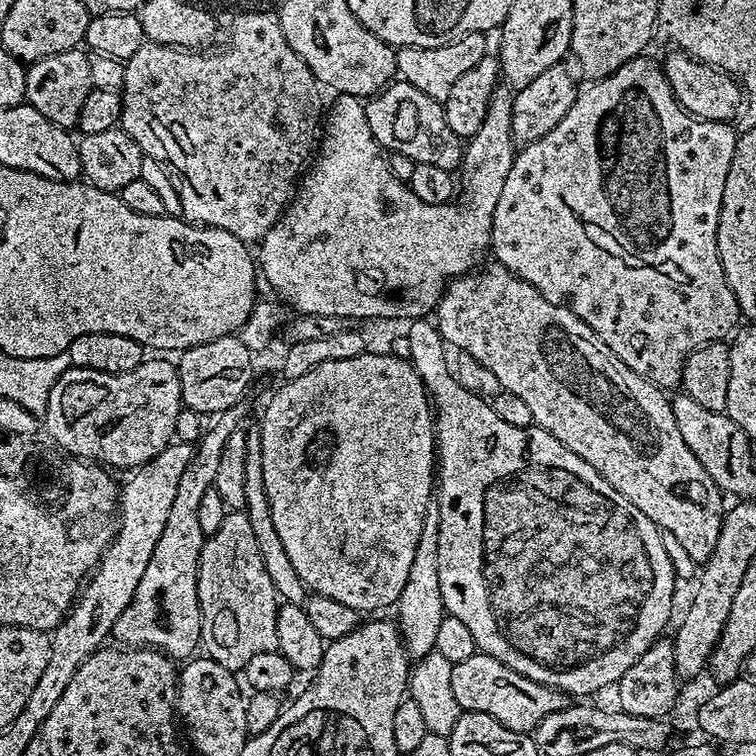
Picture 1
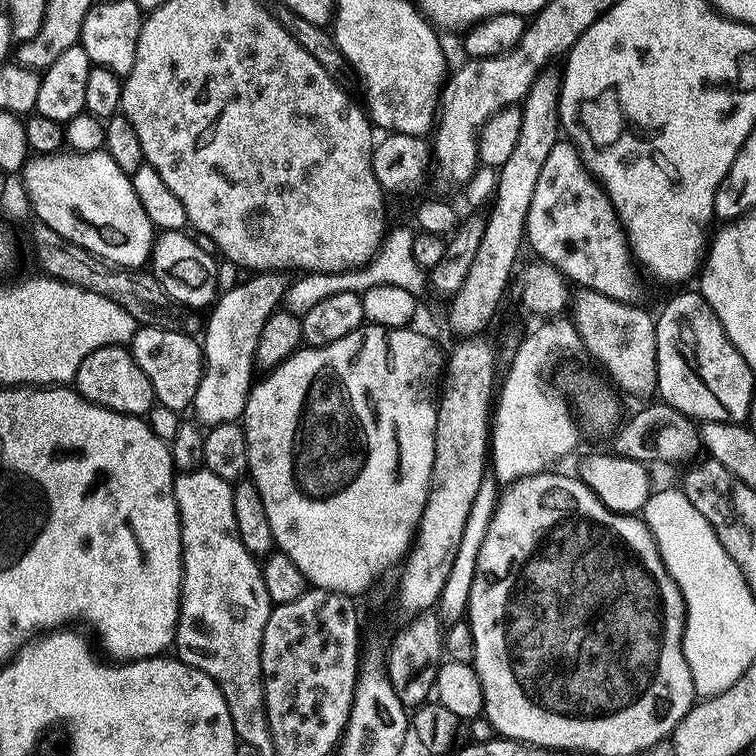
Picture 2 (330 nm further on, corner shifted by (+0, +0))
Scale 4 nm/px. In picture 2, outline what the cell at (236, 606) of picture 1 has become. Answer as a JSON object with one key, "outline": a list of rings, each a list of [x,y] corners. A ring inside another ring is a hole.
{"outline":[[[197,470],[194,472],[182,472],[175,477],[172,485],[176,495],[176,505],[180,511],[180,541],[184,551],[184,578],[180,581],[180,616],[176,619],[176,638],[174,641],[175,655],[183,664],[189,664],[191,668],[202,670],[215,682],[222,690],[222,698],[226,698],[226,706],[230,710],[230,718],[234,722],[236,739],[241,744],[250,744],[258,746],[262,754],[272,752],[272,735],[268,729],[268,715],[264,709],[264,675],[262,674],[262,634],[266,630],[266,622],[270,618],[273,610],[273,603],[268,597],[266,582],[261,565],[257,557],[252,556],[242,546],[242,538],[238,534],[238,522],[234,522],[234,494],[233,485],[227,480],[218,478],[218,474],[207,470]]]}

